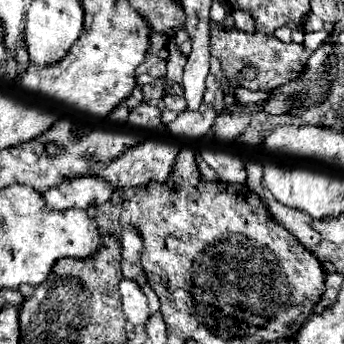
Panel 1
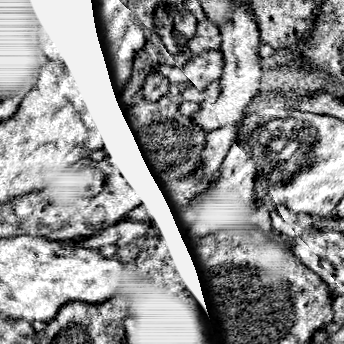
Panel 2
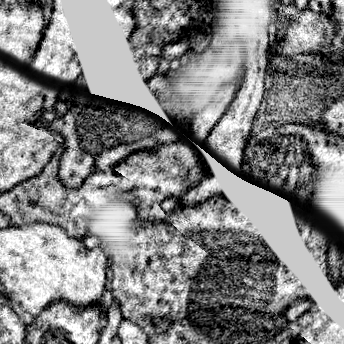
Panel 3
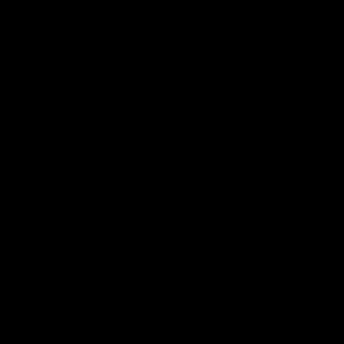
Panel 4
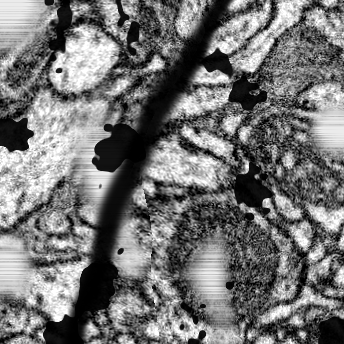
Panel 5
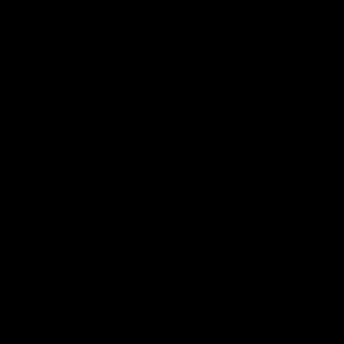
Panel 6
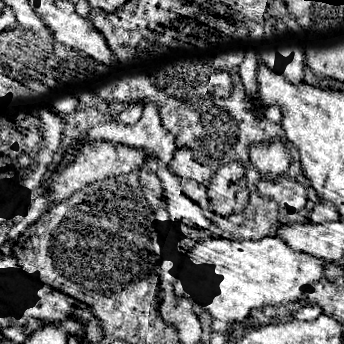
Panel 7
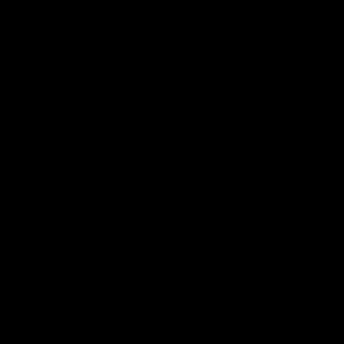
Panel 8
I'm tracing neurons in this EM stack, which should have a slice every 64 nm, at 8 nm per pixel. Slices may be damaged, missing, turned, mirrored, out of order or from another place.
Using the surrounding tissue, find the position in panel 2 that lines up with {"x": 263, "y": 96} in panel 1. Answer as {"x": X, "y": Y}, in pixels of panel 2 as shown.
{"x": 262, "y": 54}

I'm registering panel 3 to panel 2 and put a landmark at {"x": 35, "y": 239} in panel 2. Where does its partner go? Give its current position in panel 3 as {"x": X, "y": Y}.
{"x": 38, "y": 225}

